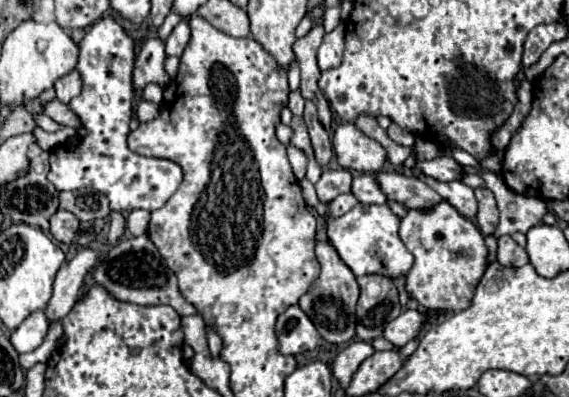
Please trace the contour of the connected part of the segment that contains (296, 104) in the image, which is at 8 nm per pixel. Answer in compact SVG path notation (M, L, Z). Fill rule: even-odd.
M291 91L289 93L289 101L287 101L287 107L291 109L291 113L295 115L301 115L303 113L303 105L305 105L305 99L301 97L301 91Z

